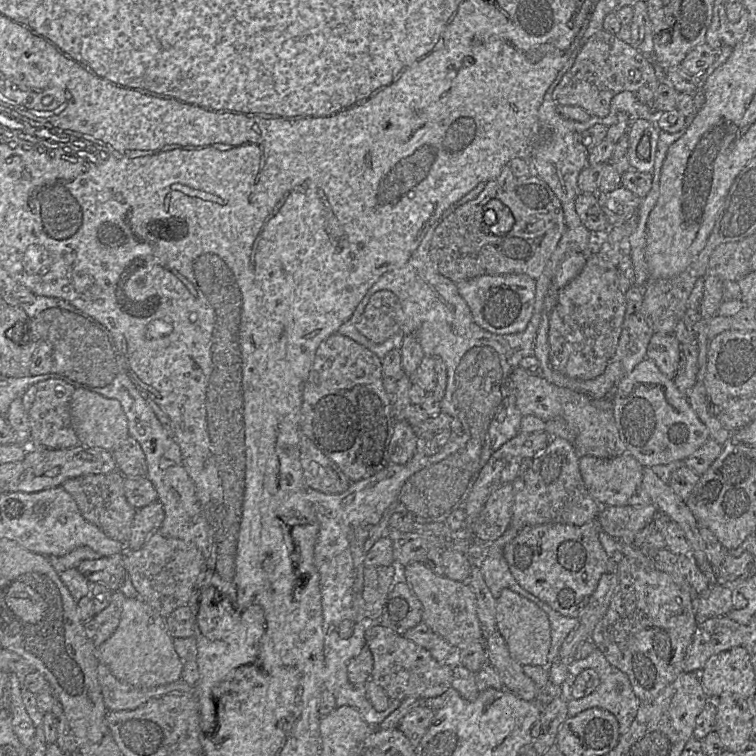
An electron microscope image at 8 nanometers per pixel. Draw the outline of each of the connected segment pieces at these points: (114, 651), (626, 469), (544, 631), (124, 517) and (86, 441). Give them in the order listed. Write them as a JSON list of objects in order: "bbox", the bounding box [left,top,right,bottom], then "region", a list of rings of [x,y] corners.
[{"bbox":[97,598,182,688],"region":[[[126,598],[115,632],[97,648],[99,662],[119,680],[135,687],[152,688],[181,678],[182,663],[175,651],[165,618],[141,599]]]},{"bbox":[579,452,644,506],"region":[[[627,452],[610,458],[581,456],[579,469],[588,492],[601,506],[626,505],[641,486],[644,471]]]},{"bbox":[496,588,551,667],"region":[[[504,588],[496,599],[496,624],[511,657],[521,666],[548,667],[551,628],[546,613],[534,602]]]},{"bbox":[61,470,136,545],"region":[[[118,470],[105,474],[90,474],[66,480],[61,487],[76,501],[83,517],[99,527],[109,538],[127,545],[136,508],[129,504],[124,492],[125,476]]]},{"bbox":[70,389,130,451],"region":[[[76,389],[70,401],[72,427],[80,441],[80,446],[103,448],[112,451],[117,445],[130,437],[125,412],[116,399],[106,398],[96,392]]]}]

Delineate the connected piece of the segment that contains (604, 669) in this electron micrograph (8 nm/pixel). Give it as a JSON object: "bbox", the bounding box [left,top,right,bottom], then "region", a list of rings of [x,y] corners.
{"bbox":[567,648,641,735],"region":[[[598,648],[585,658],[573,658],[568,662],[568,671],[573,678],[585,669],[593,669],[596,671],[599,675],[600,683],[591,694],[580,699],[568,699],[567,707],[569,717],[573,717],[590,708],[600,708],[615,716],[619,724],[619,733],[620,735],[624,735],[630,730],[641,705],[641,701],[635,695],[628,676],[611,665]]]}

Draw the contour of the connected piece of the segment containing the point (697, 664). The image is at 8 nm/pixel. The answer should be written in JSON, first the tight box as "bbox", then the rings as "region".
{"bbox":[684,615,748,672],"region":[[[726,615],[699,621],[685,655],[684,672],[701,672],[711,656],[743,646],[747,638],[748,626]]]}

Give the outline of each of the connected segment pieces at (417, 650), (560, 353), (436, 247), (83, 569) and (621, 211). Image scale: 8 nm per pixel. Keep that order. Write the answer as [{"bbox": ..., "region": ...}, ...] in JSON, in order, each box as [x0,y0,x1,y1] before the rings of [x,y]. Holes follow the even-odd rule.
[{"bbox":[365,623,458,701],"region":[[[380,623],[366,629],[365,642],[374,661],[371,679],[383,688],[389,699],[403,701],[410,697],[434,698],[452,688],[453,666],[458,664],[455,658],[453,662],[438,662],[427,649],[385,628]]]},{"bbox":[548,253,626,380],"region":[[[588,253],[586,257],[586,262],[583,269],[580,273],[572,279],[565,287],[563,287],[559,294],[556,296],[556,304],[552,308],[551,312],[548,314],[548,347],[549,347],[549,364],[550,367],[567,377],[576,378],[581,380],[591,380],[601,375],[609,360],[615,353],[617,348],[617,343],[619,341],[619,337],[622,331],[622,326],[624,322],[624,316],[626,311],[626,298],[625,294],[618,287],[617,280],[617,269],[613,266],[608,266],[605,264],[596,253]]]},{"bbox":[429,176,564,283],"region":[[[538,176],[515,178],[508,187],[499,187],[494,180],[486,182],[484,189],[474,199],[458,206],[434,231],[429,255],[436,270],[457,283],[481,275],[525,274],[536,280],[544,270],[564,231],[564,214],[561,204],[548,185]],[[491,199],[498,199],[511,211],[514,223],[508,233],[496,236],[481,231],[480,217],[483,206]]]},{"bbox":[76,553,127,591],"region":[[[117,553],[100,559],[83,560],[76,569],[91,583],[99,582],[116,591],[127,576],[123,557],[123,553]]]},{"bbox":[595,185,642,226],"region":[[[621,185],[611,192],[596,191],[595,196],[609,226],[624,223],[636,214],[642,202],[641,198]]]}]

